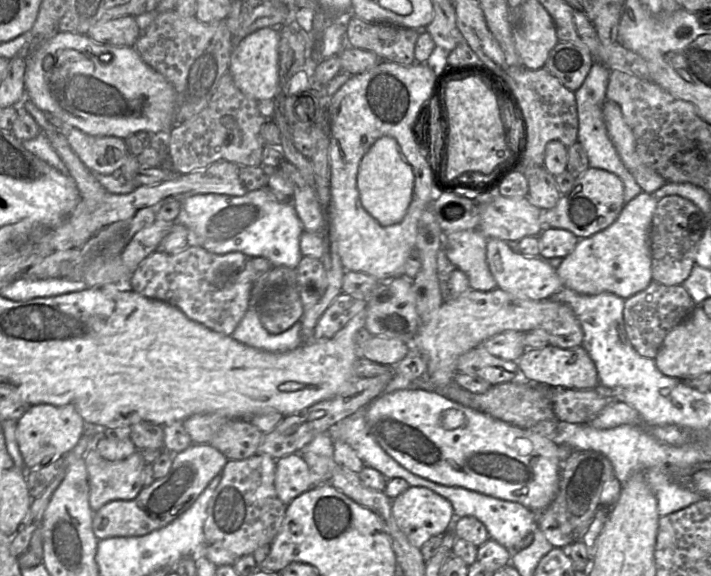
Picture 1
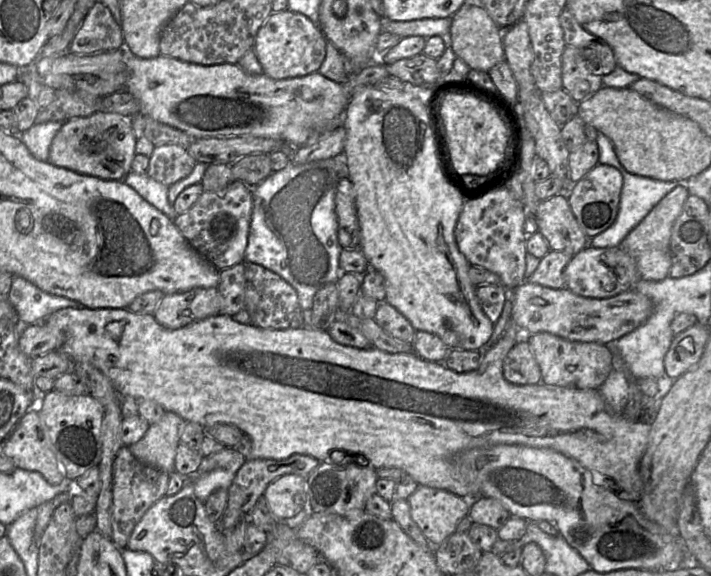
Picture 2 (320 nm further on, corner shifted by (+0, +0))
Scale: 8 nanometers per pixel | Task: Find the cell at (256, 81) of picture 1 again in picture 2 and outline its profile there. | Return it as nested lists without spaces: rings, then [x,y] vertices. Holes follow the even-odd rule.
[[[285,9],[270,14],[258,30],[253,48],[264,74],[273,79],[287,79],[318,71],[327,42],[319,25],[303,14]]]

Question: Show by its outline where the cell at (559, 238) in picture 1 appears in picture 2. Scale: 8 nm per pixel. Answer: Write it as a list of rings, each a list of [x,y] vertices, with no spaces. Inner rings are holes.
[[[550,250],[526,281],[552,289],[565,288],[564,269],[573,255]]]

